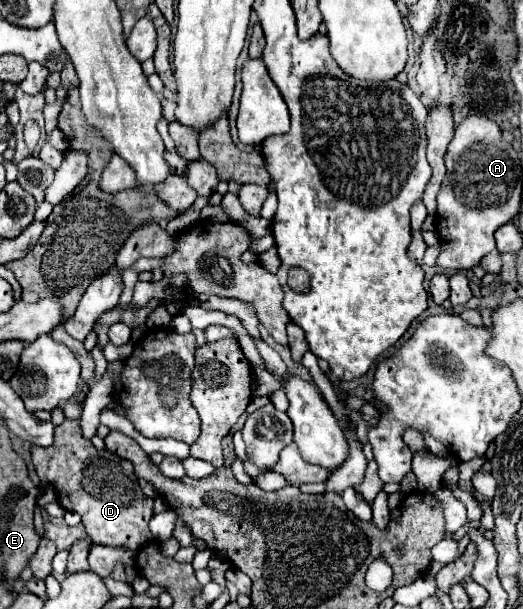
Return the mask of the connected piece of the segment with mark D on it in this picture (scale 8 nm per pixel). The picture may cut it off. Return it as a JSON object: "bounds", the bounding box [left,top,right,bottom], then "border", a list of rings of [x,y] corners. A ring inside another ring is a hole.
{"bounds":[32,418,154,550],"border":[[[66,418],[55,427],[52,446],[32,446],[32,464],[36,474],[40,482],[54,486],[62,508],[82,516],[86,534],[94,544],[122,544],[130,550],[140,550],[152,540],[148,522],[154,514],[154,502],[142,494],[132,464],[108,450],[98,450],[90,440],[82,438],[78,424],[78,420]]]}

